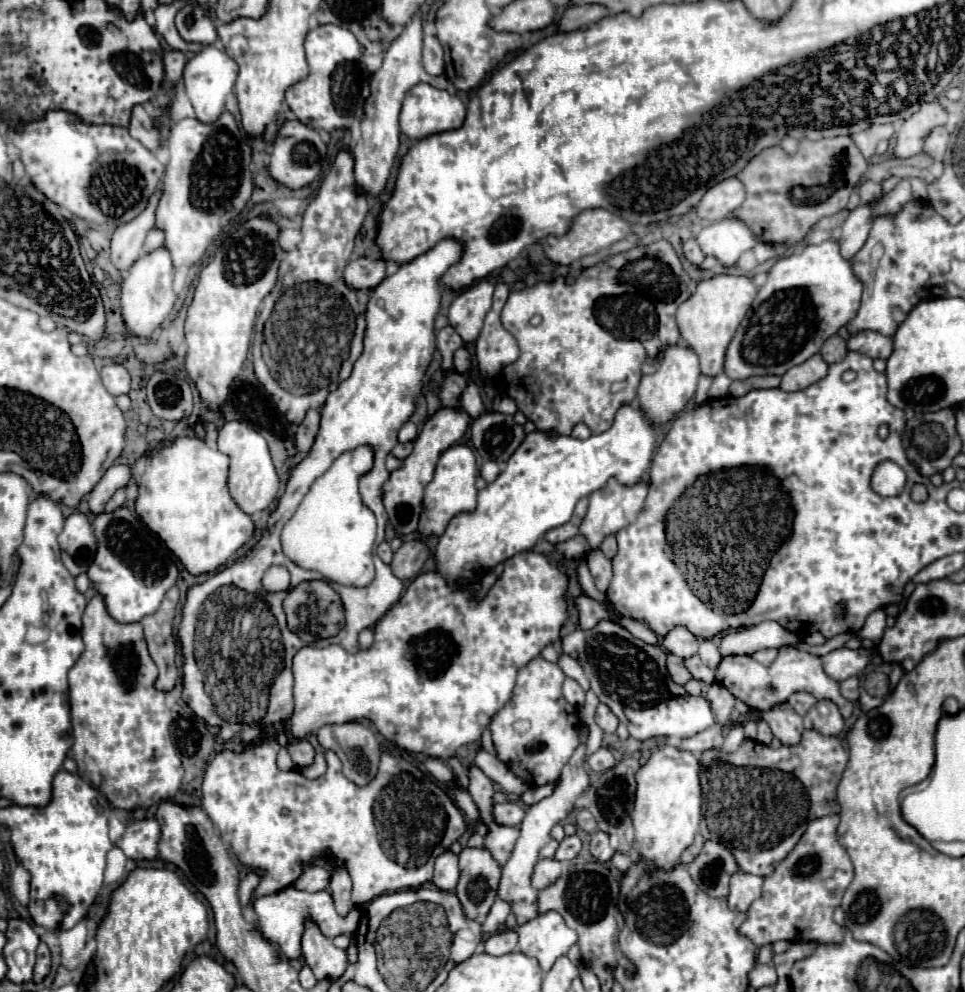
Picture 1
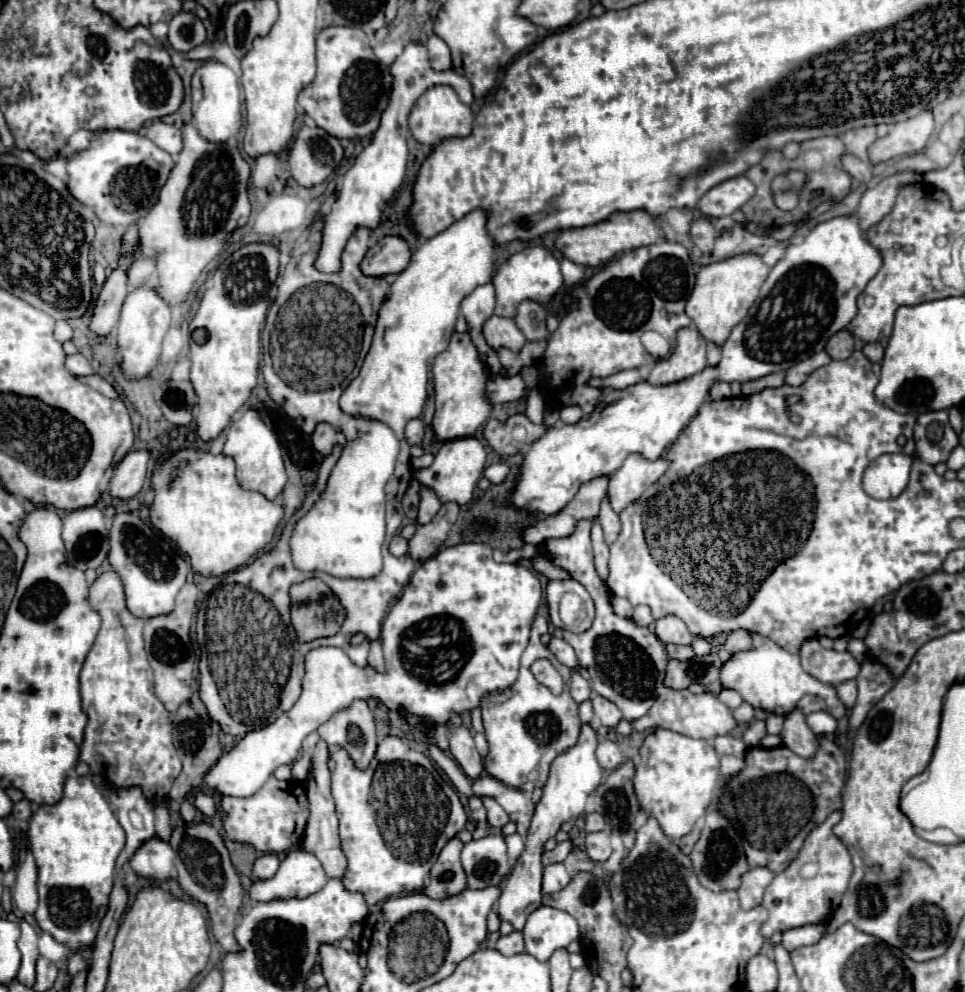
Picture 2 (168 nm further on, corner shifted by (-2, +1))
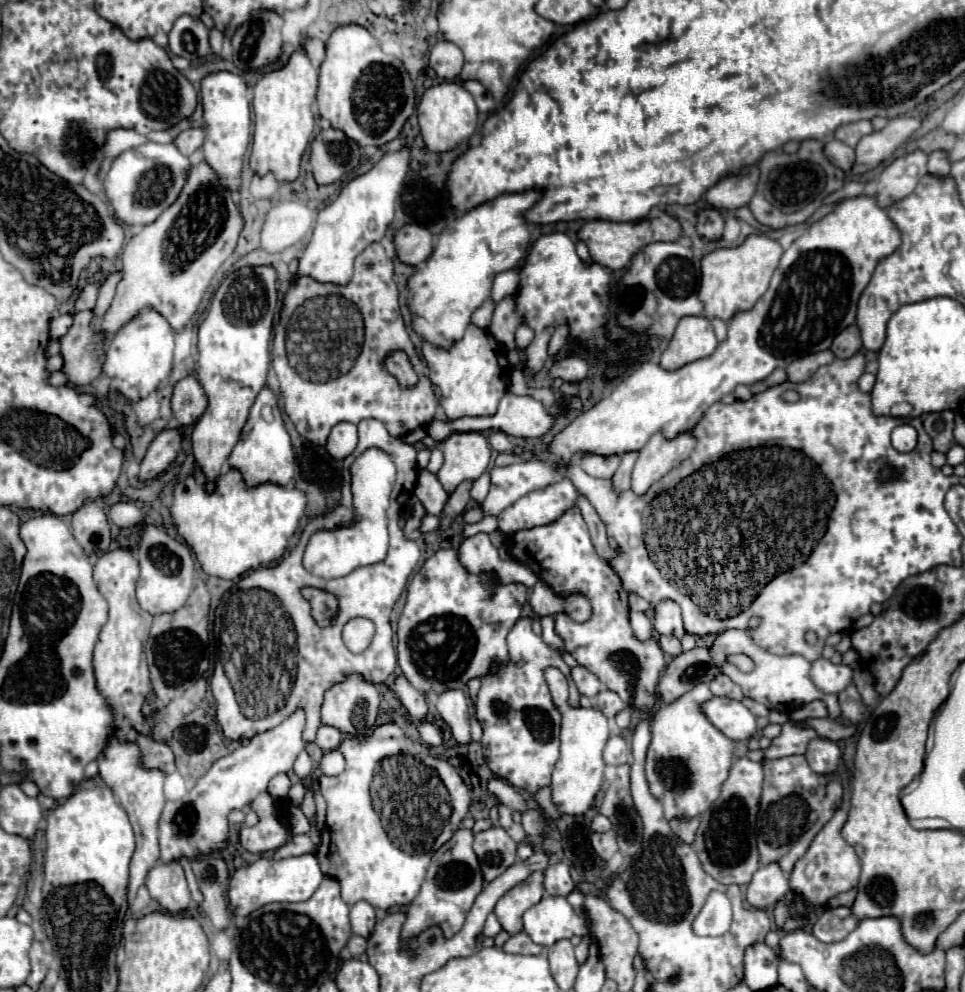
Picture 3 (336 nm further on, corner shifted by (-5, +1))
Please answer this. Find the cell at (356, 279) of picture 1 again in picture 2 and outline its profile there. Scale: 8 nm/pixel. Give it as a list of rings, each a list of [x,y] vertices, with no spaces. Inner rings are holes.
[[[387,235],[381,241],[377,241],[369,253],[365,255],[361,269],[365,275],[389,275],[389,273],[401,273],[409,261],[411,261],[411,247],[403,237]]]

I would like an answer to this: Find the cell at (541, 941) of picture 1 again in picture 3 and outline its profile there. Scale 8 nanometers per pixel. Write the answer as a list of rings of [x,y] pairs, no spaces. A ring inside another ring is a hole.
[[[544,897],[536,907],[524,913],[524,931],[534,943],[550,947],[560,939],[588,935],[588,923],[582,913],[576,913],[566,897]]]

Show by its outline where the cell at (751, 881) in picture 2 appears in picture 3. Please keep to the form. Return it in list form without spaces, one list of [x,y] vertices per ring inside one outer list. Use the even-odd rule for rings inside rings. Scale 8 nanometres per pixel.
[[[778,863],[762,865],[748,883],[746,889],[746,901],[752,907],[764,909],[768,905],[774,905],[778,899],[782,899],[788,893],[788,877],[778,867]]]

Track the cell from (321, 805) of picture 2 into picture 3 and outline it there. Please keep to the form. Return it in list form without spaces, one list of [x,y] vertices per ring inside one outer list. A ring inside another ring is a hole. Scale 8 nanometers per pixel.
[[[320,727],[318,729],[318,735],[316,735],[316,745],[320,747],[320,749],[324,749],[324,751],[332,751],[332,749],[338,749],[338,745],[342,743],[342,733],[338,731],[338,729],[334,729],[334,727]]]

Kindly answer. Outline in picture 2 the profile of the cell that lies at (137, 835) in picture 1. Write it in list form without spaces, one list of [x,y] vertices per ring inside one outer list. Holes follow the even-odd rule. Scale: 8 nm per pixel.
[[[153,837],[139,847],[139,851],[129,861],[129,867],[139,877],[167,881],[175,877],[175,853],[169,843]]]

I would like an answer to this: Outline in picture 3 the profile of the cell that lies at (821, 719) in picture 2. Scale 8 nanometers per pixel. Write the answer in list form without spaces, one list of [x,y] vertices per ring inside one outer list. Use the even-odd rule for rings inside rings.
[[[788,719],[782,725],[782,733],[772,739],[770,749],[766,751],[748,751],[746,757],[752,761],[764,761],[764,759],[778,759],[788,755],[800,755],[806,751],[806,745],[810,739],[814,739],[818,733],[812,727],[800,727],[798,721]]]

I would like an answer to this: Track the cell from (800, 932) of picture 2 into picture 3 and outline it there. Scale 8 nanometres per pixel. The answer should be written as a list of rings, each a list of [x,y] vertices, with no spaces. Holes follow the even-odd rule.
[[[848,907],[824,909],[812,925],[812,935],[824,943],[842,941],[856,927],[856,923],[858,921],[852,917]]]

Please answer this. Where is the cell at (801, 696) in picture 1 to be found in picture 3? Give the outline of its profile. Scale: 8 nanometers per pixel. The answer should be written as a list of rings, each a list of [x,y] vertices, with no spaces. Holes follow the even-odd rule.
[[[812,701],[812,703],[806,703],[800,709],[796,709],[790,717],[798,719],[798,721],[816,719],[816,717],[828,717],[828,711],[826,711],[826,705],[822,701]]]

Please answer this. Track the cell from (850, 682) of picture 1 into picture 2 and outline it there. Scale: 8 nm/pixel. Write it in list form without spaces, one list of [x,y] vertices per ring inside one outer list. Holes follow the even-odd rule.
[[[851,679],[851,681],[845,681],[837,687],[837,697],[841,699],[841,703],[851,709],[855,705],[855,699],[857,699],[857,683]]]

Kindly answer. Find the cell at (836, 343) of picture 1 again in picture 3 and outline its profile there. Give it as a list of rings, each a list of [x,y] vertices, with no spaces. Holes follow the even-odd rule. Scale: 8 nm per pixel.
[[[856,325],[846,327],[842,333],[836,335],[834,343],[832,343],[832,351],[838,359],[846,359],[852,357],[854,353],[858,353],[862,347],[862,339],[860,339],[860,331]]]

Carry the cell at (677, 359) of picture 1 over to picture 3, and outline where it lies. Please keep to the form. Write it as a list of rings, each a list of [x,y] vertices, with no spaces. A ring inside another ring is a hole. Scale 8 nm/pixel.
[[[684,317],[668,343],[668,349],[660,357],[660,367],[666,371],[676,371],[696,359],[712,355],[716,347],[718,341],[708,319]]]

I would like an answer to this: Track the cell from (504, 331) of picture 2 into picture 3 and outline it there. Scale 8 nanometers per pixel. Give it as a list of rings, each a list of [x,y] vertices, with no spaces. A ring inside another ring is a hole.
[[[522,323],[522,325],[516,329],[516,345],[518,345],[520,349],[528,347],[530,341],[532,341],[532,337],[534,337],[534,331],[532,331],[528,325]]]

